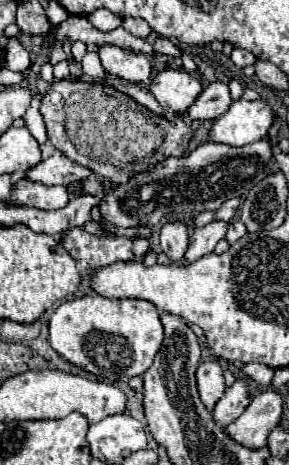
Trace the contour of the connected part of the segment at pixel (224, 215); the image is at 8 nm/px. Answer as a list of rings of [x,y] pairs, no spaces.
[[[228,199],[228,201],[222,203],[222,207],[216,211],[214,221],[232,221],[238,205],[240,205],[240,199]]]

